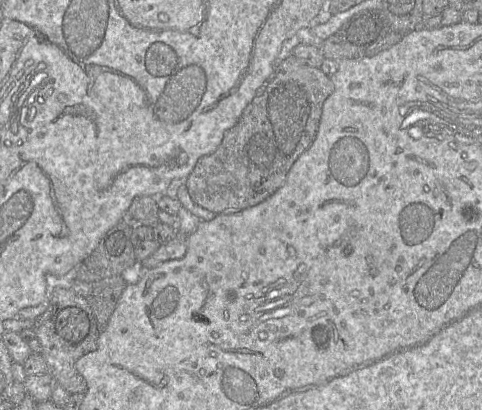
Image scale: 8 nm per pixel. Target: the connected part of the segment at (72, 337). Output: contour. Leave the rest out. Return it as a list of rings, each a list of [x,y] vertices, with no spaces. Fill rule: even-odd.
[[[67,284],[50,289],[47,309],[34,320],[36,337],[41,345],[41,355],[48,366],[54,383],[60,384],[71,394],[84,394],[87,390],[85,379],[75,368],[76,361],[86,353],[98,348],[100,328],[87,298],[75,293]]]

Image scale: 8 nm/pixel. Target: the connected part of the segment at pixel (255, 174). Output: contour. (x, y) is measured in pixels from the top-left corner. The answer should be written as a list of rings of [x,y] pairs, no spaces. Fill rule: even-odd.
[[[294,55],[278,62],[272,76],[260,87],[238,121],[224,133],[217,149],[200,157],[185,179],[191,199],[201,207],[220,214],[241,211],[273,195],[284,184],[294,162],[312,144],[319,127],[323,103],[333,91],[330,75],[322,69],[306,64]]]

